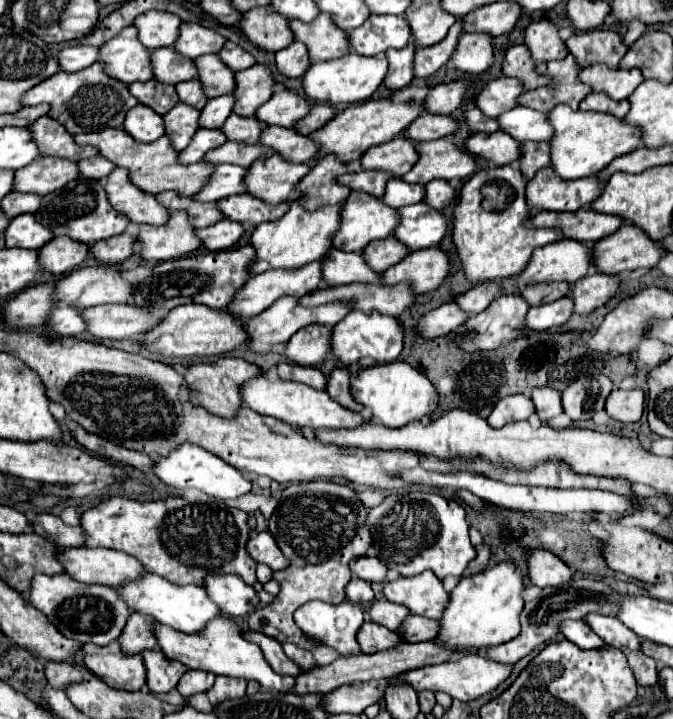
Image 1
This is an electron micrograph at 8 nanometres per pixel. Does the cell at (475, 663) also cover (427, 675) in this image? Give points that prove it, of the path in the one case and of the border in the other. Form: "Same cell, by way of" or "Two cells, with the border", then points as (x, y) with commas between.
Same cell, by way of (450, 672)

